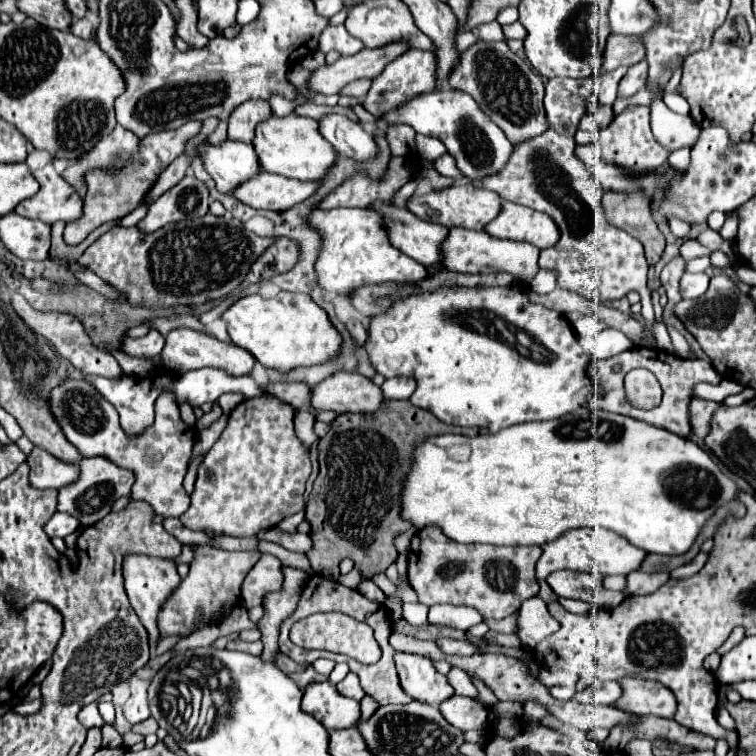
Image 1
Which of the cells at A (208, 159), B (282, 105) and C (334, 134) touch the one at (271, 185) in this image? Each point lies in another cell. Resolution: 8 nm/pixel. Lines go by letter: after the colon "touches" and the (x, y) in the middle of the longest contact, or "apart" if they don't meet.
A: touches (244, 180)
B: apart
C: apart

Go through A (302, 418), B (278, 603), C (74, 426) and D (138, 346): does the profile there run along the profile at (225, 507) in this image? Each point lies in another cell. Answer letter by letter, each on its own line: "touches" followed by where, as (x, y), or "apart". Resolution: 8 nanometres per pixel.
A: touches (295, 431)
B: apart
C: touches (189, 506)
D: apart

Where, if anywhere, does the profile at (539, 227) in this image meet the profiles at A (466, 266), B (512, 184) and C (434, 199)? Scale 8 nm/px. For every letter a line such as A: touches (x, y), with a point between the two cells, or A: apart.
A: touches (512, 240)
B: touches (541, 212)
C: touches (494, 216)

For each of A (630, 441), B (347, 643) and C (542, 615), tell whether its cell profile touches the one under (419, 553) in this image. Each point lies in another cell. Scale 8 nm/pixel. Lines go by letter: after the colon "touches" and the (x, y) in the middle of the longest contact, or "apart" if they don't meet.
A: touches (474, 543)
B: apart
C: touches (524, 600)

